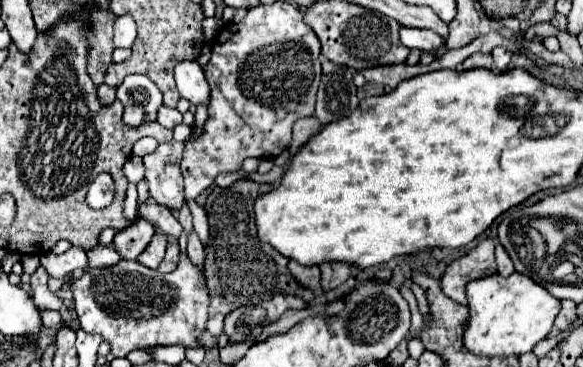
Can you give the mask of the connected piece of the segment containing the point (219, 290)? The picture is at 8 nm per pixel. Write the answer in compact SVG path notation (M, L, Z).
M238 180L228 188L214 188L206 200L206 212L210 222L210 242L206 246L206 282L210 290L210 316L230 314L234 308L244 304L258 304L262 300L270 300L276 294L292 294L300 296L306 304L314 298L314 294L290 276L284 258L270 244L260 242L254 226L254 200L258 194L268 192L270 184L256 184L252 180Z

